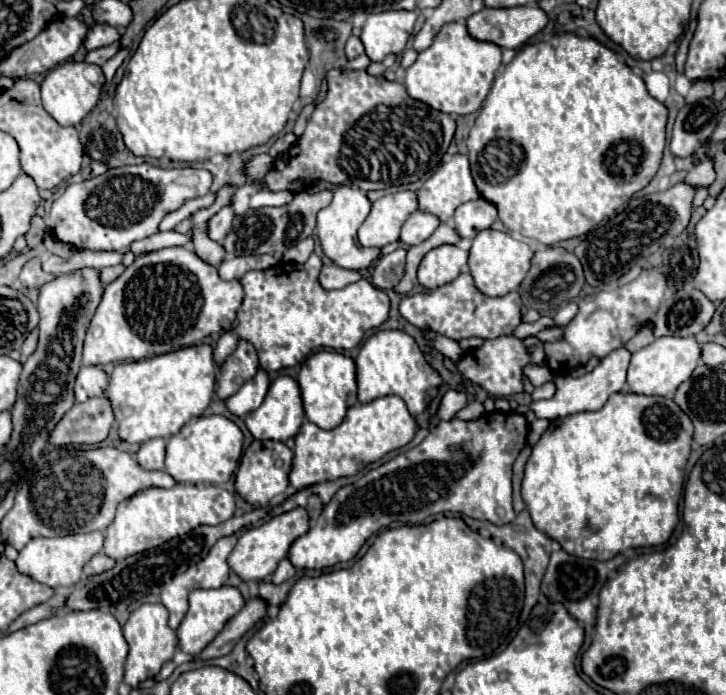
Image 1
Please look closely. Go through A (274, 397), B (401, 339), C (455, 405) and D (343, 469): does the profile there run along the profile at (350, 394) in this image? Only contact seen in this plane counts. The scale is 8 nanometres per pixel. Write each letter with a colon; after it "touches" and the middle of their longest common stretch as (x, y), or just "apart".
A: touches (301, 398)
B: touches (356, 380)
C: apart
D: touches (333, 427)

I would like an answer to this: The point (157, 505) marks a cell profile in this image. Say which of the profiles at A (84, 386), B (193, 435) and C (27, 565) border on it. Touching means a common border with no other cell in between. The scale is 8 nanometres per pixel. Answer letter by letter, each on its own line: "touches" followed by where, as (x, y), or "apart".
A: apart
B: touches (201, 484)
C: touches (104, 552)

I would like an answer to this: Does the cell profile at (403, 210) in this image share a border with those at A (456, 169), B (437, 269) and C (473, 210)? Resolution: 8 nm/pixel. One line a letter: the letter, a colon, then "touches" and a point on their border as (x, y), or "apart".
A: touches (416, 199)
B: apart
C: apart

